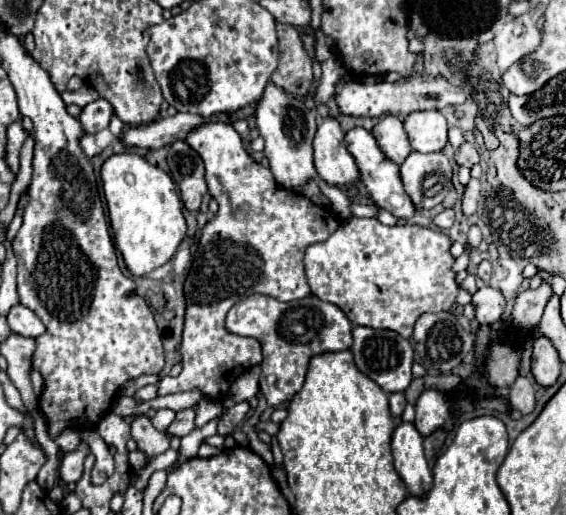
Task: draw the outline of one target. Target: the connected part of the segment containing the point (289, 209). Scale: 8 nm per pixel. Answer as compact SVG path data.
M209 123L201 125L201 129L195 129L187 143L201 155L205 163L205 181L209 185L209 193L217 199L219 211L213 221L209 221L199 239L199 249L195 255L195 261L189 269L189 275L185 279L185 327L183 327L183 341L181 341L181 363L183 371L177 377L163 377L159 381L157 395L169 395L179 391L201 391L203 397L211 399L225 399L229 395L231 385L235 383L239 373L245 373L253 365L261 363L261 343L257 339L231 335L225 327L225 315L227 311L241 301L245 295L251 293L263 293L269 297L275 297L277 301L293 301L303 299L311 291L305 291L305 247L313 243L325 241L339 225L337 215L331 215L327 209L315 205L303 195L291 195L277 187L273 181L273 175L267 167L257 163L247 149L243 147L241 135L231 125L221 123Z

